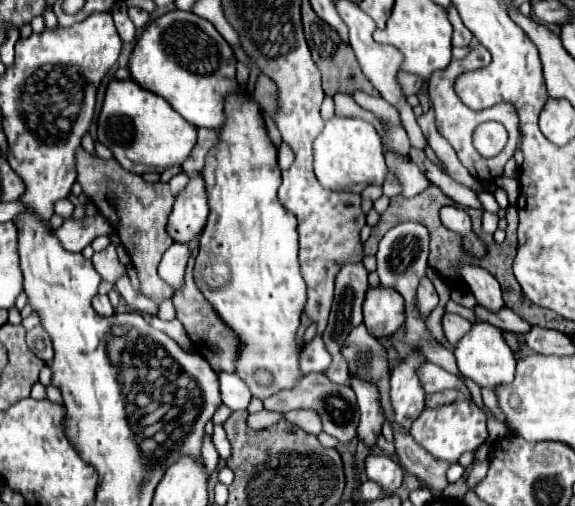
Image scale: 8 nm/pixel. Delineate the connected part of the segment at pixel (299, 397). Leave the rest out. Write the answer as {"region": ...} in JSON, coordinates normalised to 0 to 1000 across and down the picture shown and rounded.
{"region":[[[536,737],[511,769],[480,777],[477,785],[466,785],[459,792],[459,808],[483,812],[483,816],[497,816],[497,812],[508,812],[508,808],[546,808],[560,824],[563,852],[570,860],[584,864],[591,875],[605,879],[616,864],[623,864],[626,816],[623,816],[616,773],[605,761],[577,757],[563,737]]]}

